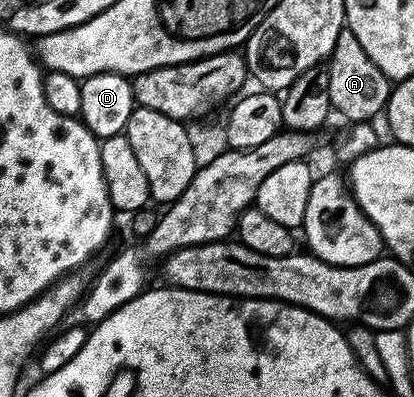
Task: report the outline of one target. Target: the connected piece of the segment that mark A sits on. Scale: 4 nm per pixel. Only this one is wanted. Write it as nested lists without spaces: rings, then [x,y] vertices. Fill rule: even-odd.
[[[348,27],[339,31],[339,39],[335,39],[335,47],[327,58],[327,68],[334,114],[342,113],[349,123],[372,122],[375,117],[382,116],[385,106],[389,103],[391,82],[383,75],[383,71],[379,71],[379,67],[375,67],[375,63],[371,63],[371,55],[363,51],[359,39],[355,39]]]

